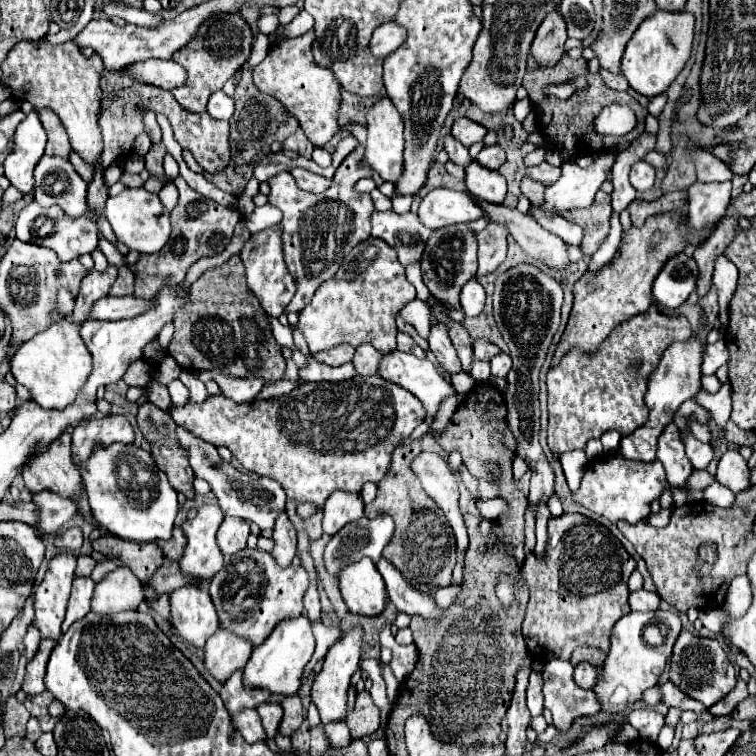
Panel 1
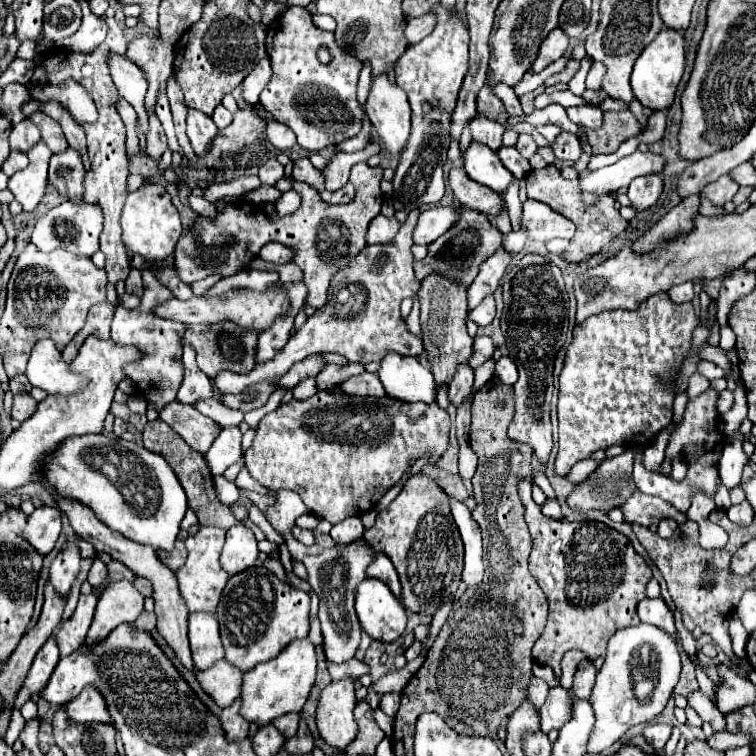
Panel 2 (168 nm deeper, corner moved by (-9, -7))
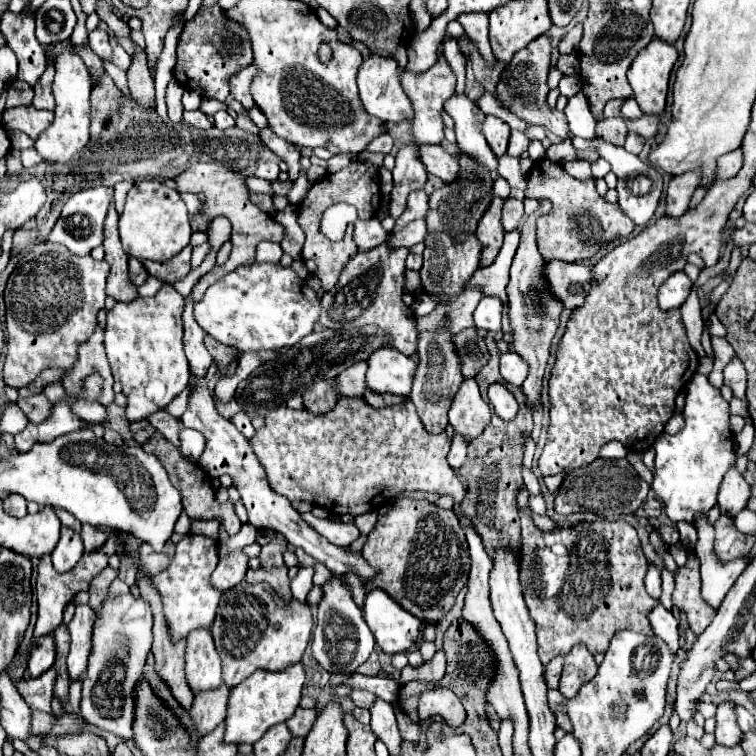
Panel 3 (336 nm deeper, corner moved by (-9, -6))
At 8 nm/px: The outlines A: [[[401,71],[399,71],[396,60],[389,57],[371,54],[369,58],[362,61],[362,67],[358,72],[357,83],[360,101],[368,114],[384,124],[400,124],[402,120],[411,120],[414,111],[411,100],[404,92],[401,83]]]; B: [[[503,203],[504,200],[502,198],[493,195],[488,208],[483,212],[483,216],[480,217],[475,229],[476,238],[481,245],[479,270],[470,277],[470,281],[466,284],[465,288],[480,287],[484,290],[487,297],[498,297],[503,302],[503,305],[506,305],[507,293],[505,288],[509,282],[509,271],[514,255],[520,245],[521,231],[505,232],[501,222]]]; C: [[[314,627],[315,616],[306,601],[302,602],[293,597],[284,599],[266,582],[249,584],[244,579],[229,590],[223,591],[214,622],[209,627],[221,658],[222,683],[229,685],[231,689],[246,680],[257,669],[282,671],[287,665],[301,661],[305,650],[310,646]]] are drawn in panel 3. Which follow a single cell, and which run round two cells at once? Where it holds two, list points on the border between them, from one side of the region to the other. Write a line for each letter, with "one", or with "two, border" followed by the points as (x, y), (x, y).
A: one
B: two, border (505, 232), (502, 245), (495, 258), (485, 267), (479, 268)
C: one

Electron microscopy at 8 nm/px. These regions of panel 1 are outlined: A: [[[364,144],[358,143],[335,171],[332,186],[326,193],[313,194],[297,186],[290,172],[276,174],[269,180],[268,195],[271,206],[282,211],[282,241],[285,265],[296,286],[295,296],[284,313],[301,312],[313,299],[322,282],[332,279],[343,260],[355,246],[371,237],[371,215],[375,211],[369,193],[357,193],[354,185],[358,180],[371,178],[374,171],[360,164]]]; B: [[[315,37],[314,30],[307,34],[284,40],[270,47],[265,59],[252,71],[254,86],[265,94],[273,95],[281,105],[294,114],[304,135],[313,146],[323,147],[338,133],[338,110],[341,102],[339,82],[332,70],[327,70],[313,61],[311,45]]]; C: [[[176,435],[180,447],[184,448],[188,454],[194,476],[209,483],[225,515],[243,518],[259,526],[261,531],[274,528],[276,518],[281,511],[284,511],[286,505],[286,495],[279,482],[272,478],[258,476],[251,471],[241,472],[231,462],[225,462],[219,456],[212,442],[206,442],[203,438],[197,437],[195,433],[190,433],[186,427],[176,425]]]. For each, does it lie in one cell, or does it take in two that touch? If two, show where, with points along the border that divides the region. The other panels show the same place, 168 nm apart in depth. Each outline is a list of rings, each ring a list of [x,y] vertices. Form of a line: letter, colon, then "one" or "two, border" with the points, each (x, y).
A: one
B: one
C: one

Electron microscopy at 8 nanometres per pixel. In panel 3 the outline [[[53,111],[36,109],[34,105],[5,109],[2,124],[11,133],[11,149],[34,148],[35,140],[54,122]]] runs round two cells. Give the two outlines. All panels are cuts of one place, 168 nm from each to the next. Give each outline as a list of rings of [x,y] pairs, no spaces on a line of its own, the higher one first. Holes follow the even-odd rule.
[[[34,105],[5,109],[2,124],[10,133],[19,130],[36,140],[54,122],[53,111],[36,109]]]
[[[15,130],[11,132],[11,136],[11,149],[13,150],[27,150],[30,148],[34,148],[35,146],[35,140],[32,140],[30,136],[27,136],[27,134],[22,131]]]

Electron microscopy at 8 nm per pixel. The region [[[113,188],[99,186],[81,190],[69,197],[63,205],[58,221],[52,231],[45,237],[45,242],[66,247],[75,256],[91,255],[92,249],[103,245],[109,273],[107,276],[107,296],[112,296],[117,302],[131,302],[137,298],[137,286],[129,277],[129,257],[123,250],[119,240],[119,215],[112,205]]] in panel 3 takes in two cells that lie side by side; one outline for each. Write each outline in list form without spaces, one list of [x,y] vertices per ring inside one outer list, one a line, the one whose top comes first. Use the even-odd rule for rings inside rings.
[[[99,186],[81,190],[69,197],[63,205],[58,221],[52,231],[45,237],[45,242],[66,247],[75,256],[91,255],[92,249],[103,245],[103,228],[109,206],[112,205],[113,188]]]
[[[111,205],[104,222],[103,248],[109,273],[107,276],[107,296],[112,296],[117,302],[131,302],[137,298],[137,286],[129,277],[129,257],[123,250],[119,240],[119,215]]]

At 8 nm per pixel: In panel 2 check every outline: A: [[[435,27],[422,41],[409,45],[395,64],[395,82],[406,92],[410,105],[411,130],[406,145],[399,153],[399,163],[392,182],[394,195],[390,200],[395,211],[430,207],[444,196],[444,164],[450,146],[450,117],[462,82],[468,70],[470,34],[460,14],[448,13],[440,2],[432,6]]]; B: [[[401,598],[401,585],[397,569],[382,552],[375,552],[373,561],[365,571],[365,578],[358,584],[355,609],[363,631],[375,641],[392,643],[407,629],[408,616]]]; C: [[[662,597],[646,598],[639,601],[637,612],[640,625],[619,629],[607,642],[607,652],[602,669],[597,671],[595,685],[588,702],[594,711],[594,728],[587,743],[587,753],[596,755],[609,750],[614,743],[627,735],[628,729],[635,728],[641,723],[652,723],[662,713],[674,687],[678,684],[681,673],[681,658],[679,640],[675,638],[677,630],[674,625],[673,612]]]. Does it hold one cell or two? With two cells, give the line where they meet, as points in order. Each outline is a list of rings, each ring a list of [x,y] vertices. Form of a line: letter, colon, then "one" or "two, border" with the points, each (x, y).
A: one
B: two, border (365, 578), (378, 578), (399, 599)
C: two, border (640, 622), (654, 624), (674, 637)

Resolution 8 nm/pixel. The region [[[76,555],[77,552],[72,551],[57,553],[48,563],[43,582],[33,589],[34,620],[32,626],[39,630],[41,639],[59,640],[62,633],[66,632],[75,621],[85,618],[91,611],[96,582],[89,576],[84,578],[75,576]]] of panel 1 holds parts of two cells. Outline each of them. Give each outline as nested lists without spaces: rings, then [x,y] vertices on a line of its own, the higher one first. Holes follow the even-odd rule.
[[[77,552],[57,553],[48,563],[43,582],[33,589],[34,620],[41,639],[59,640],[75,576]]]
[[[89,576],[84,578],[74,578],[66,616],[62,624],[62,633],[66,632],[75,621],[80,621],[89,614],[95,588],[96,582]]]

